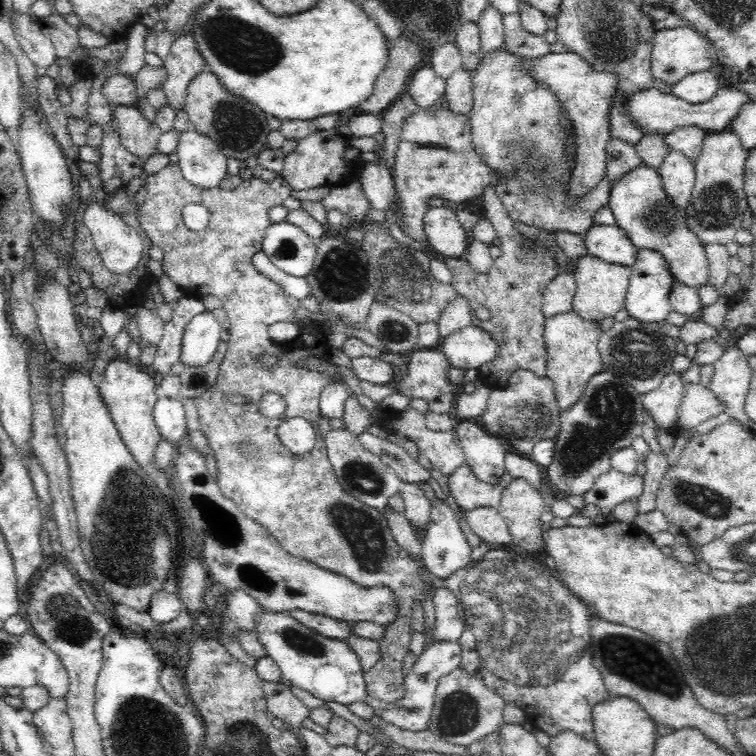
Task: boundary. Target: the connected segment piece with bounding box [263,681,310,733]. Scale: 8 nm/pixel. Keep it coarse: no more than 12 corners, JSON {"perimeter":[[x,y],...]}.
{"perimeter":[[282,683],[263,685],[276,723],[302,729],[310,709]]}

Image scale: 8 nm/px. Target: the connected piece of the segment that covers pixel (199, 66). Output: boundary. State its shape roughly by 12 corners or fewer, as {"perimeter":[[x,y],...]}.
{"perimeter":[[190,28],[171,44],[163,61],[161,90],[177,113],[188,84],[207,68]]}

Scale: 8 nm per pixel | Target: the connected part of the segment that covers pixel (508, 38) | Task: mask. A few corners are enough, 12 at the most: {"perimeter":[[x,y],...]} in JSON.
{"perimeter":[[519,12],[503,17],[503,48],[533,59],[550,53],[544,37],[525,32]]}

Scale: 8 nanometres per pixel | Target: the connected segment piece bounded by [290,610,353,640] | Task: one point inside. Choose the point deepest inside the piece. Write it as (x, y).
(328, 627)

